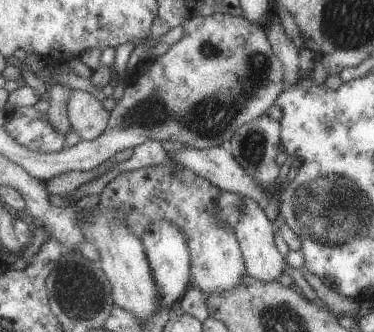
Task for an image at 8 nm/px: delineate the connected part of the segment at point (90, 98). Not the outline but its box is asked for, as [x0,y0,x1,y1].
[68,89,110,141]

